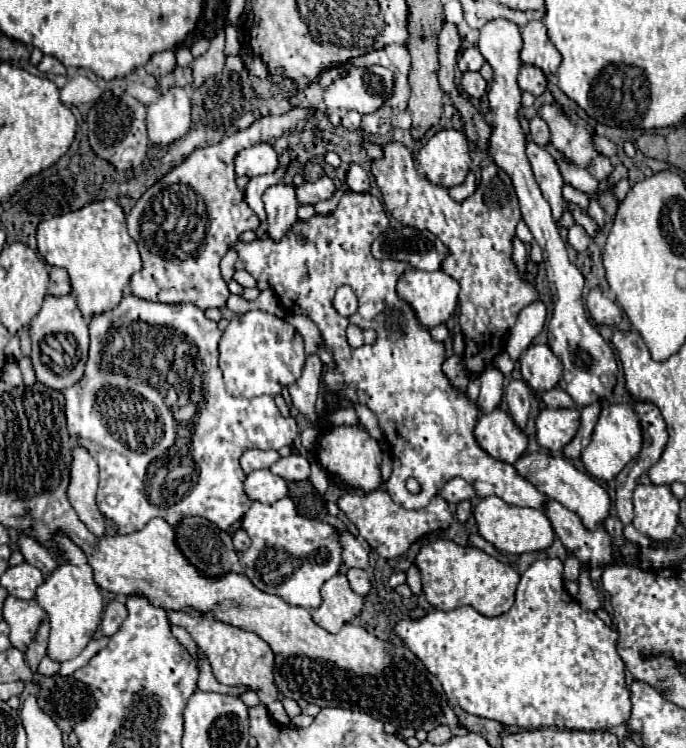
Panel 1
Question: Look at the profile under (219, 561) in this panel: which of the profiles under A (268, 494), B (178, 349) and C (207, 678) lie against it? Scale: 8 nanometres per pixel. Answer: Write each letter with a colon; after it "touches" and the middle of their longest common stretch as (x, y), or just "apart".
A: apart
B: touches (207, 519)
C: apart

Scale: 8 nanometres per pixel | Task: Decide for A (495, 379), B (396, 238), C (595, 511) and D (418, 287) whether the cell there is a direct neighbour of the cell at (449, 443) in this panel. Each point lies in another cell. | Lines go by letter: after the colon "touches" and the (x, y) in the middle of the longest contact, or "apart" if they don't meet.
A: touches (478, 406)
B: touches (385, 258)
C: touches (529, 481)
D: touches (408, 302)

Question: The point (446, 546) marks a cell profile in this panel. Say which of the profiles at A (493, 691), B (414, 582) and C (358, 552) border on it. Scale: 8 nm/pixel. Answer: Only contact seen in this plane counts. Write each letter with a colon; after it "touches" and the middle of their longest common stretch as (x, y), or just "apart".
A: touches (480, 612)
B: touches (419, 575)
C: apart

